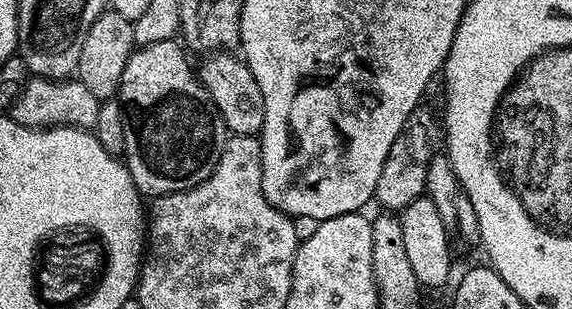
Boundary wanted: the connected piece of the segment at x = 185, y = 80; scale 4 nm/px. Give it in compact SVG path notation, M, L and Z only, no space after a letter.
M177 39L135 47L128 58L128 66L124 66L124 74L118 87L117 99L121 101L126 122L124 163L132 174L132 182L146 198L186 192L189 188L200 186L200 182L204 182L208 174L216 170L216 162L220 162L220 154L226 149L226 124L220 118L212 98L204 90L195 65L190 65L186 55L187 49Z

